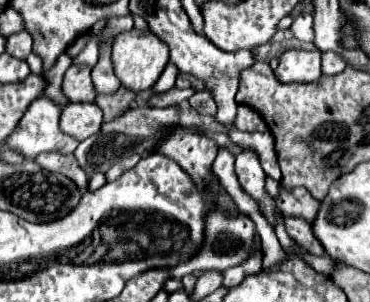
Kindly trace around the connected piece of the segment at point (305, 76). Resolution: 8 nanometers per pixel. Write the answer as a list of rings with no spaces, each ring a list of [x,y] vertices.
[[[286,50],[274,70],[280,82],[316,82],[322,76],[320,50]]]

